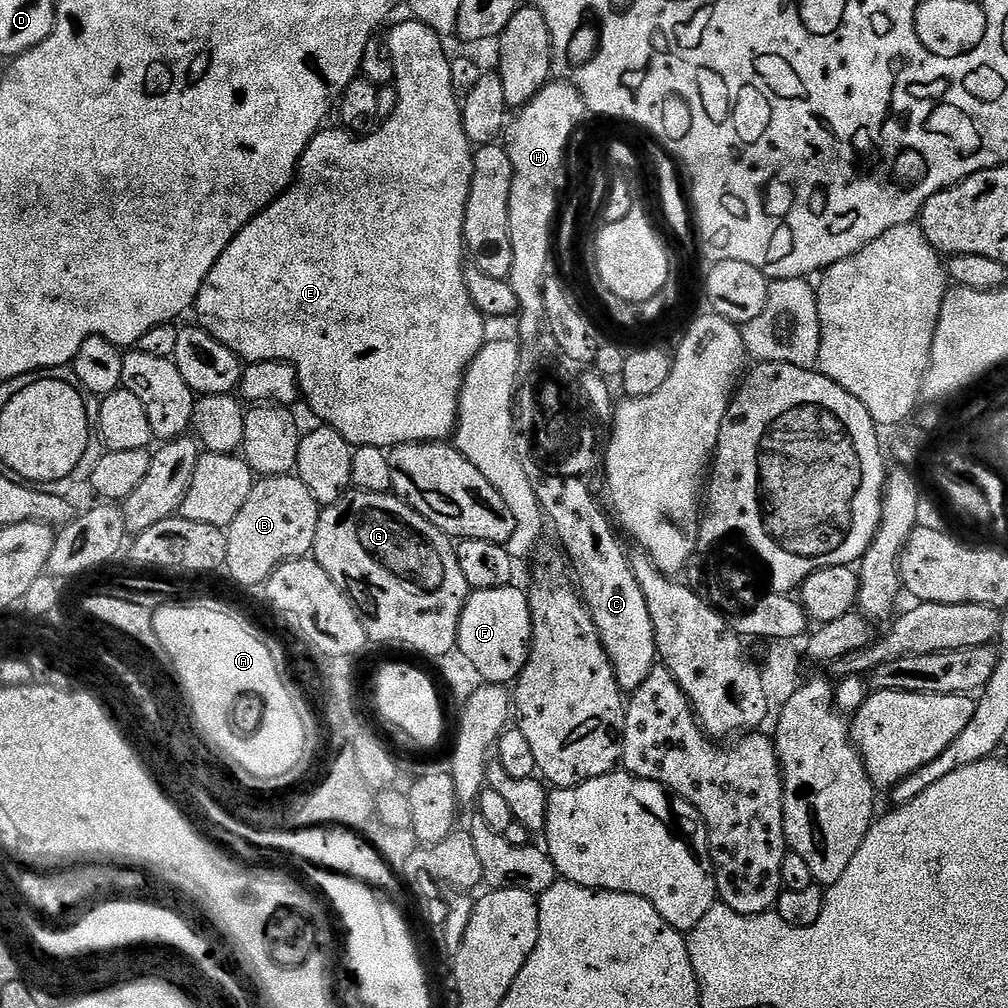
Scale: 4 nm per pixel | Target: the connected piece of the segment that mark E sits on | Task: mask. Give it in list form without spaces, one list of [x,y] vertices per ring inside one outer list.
[[[406,18],[401,24],[396,24],[389,30],[386,47],[390,55],[394,58],[394,74],[396,75],[394,85],[398,96],[397,108],[394,109],[393,113],[377,127],[375,132],[371,132],[369,136],[355,135],[340,126],[335,126],[336,128],[328,126],[317,132],[316,137],[306,146],[300,163],[296,166],[296,179],[292,187],[287,188],[269,208],[259,212],[259,214],[233,238],[230,242],[230,246],[226,246],[222,258],[218,258],[218,262],[214,262],[210,274],[206,274],[206,282],[202,286],[202,290],[198,294],[194,305],[194,313],[196,312],[197,318],[200,319],[197,320],[199,327],[206,329],[214,338],[218,338],[218,342],[230,346],[230,350],[237,352],[241,360],[245,362],[282,360],[285,364],[292,365],[296,370],[296,378],[300,382],[300,391],[303,399],[305,401],[308,399],[308,404],[312,407],[313,414],[320,419],[317,421],[331,426],[334,430],[338,430],[338,434],[342,434],[342,438],[346,438],[346,442],[350,442],[356,448],[361,448],[369,444],[375,448],[391,450],[397,448],[399,444],[431,444],[433,442],[447,441],[456,431],[456,417],[460,410],[460,388],[464,384],[464,373],[467,372],[469,366],[472,364],[472,359],[479,354],[480,349],[483,348],[486,343],[486,335],[484,336],[486,317],[476,308],[474,302],[471,300],[471,296],[467,290],[467,283],[464,280],[464,270],[466,267],[464,219],[466,218],[466,202],[470,198],[470,182],[474,174],[474,162],[472,161],[474,145],[468,140],[466,132],[463,129],[461,101],[458,99],[454,86],[450,82],[450,66],[452,62],[448,60],[446,54],[442,52],[442,42],[440,39],[441,36],[432,30],[430,26],[424,25],[422,21],[413,18]]]

